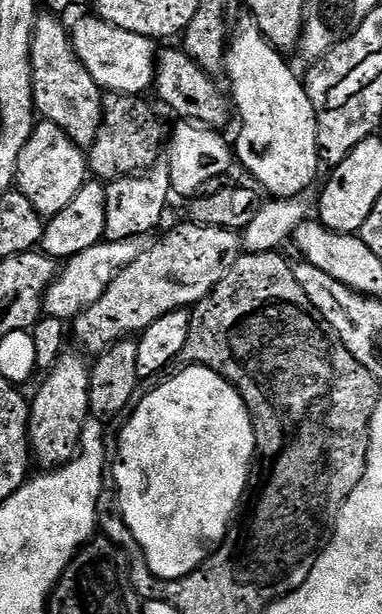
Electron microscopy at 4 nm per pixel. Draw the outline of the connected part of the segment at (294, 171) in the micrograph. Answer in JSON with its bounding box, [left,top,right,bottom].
[224,18,322,198]

